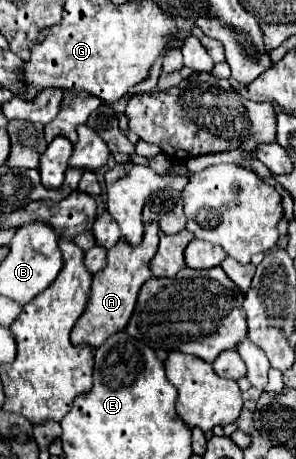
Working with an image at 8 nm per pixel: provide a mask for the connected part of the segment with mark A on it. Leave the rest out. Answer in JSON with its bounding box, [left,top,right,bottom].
[71,224,159,348]

